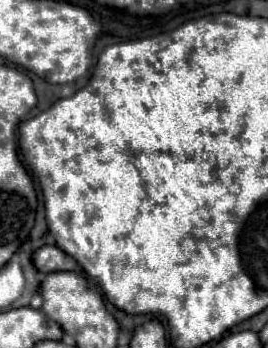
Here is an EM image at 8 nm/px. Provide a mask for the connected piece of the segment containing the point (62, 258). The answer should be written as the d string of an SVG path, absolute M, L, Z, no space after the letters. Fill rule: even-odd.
M41 246L39 250L35 250L33 264L41 274L77 268L77 262L57 246Z

